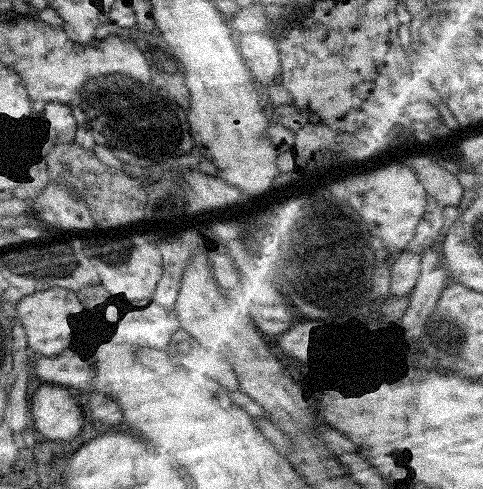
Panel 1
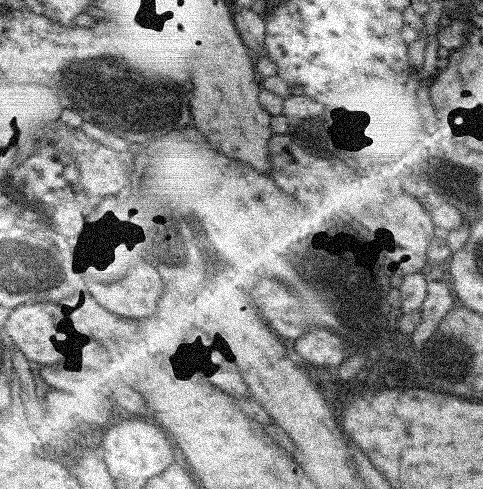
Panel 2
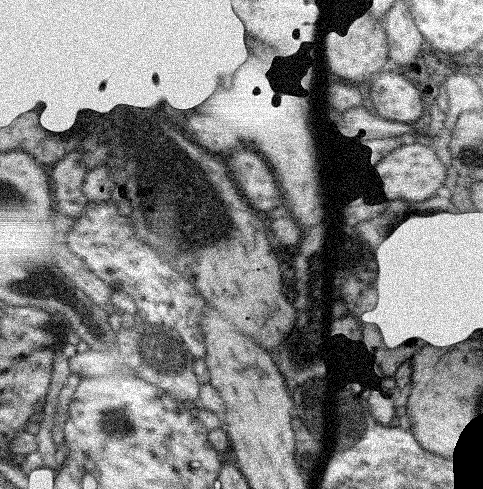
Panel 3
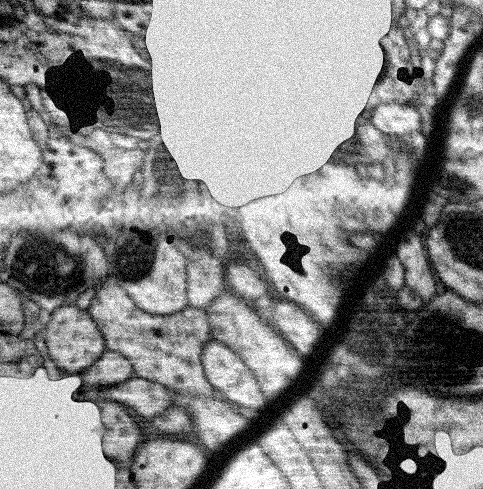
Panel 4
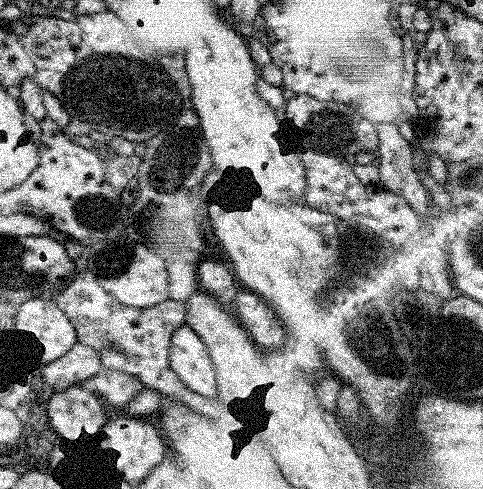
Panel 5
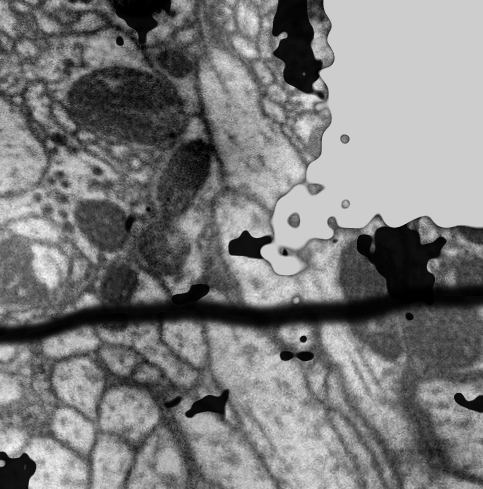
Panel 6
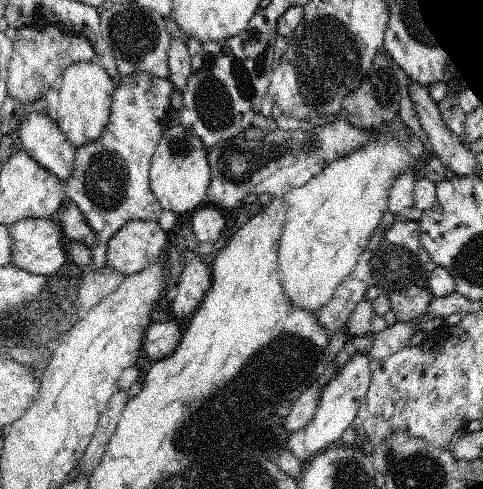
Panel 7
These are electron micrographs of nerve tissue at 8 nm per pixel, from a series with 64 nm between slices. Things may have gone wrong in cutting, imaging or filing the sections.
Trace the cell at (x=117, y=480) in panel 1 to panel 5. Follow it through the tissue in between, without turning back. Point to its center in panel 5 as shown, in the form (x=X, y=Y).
(x=126, y=448)

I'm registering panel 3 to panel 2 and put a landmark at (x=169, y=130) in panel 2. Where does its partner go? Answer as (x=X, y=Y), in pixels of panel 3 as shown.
(x=310, y=380)

